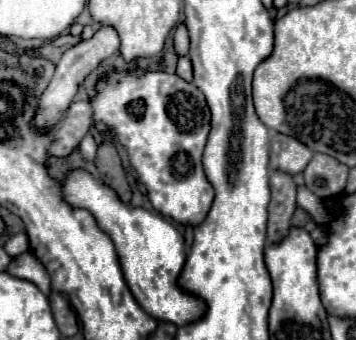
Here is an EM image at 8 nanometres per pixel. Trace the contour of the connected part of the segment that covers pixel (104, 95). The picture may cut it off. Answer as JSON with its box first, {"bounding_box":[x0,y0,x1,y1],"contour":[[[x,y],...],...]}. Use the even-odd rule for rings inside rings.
{"bounding_box":[91,71,213,225],"contour":[[[131,71],[101,81],[91,105],[97,129],[115,133],[127,147],[129,163],[145,183],[153,209],[179,223],[199,225],[213,203],[213,187],[201,165],[211,119],[203,93],[177,75]]]}

